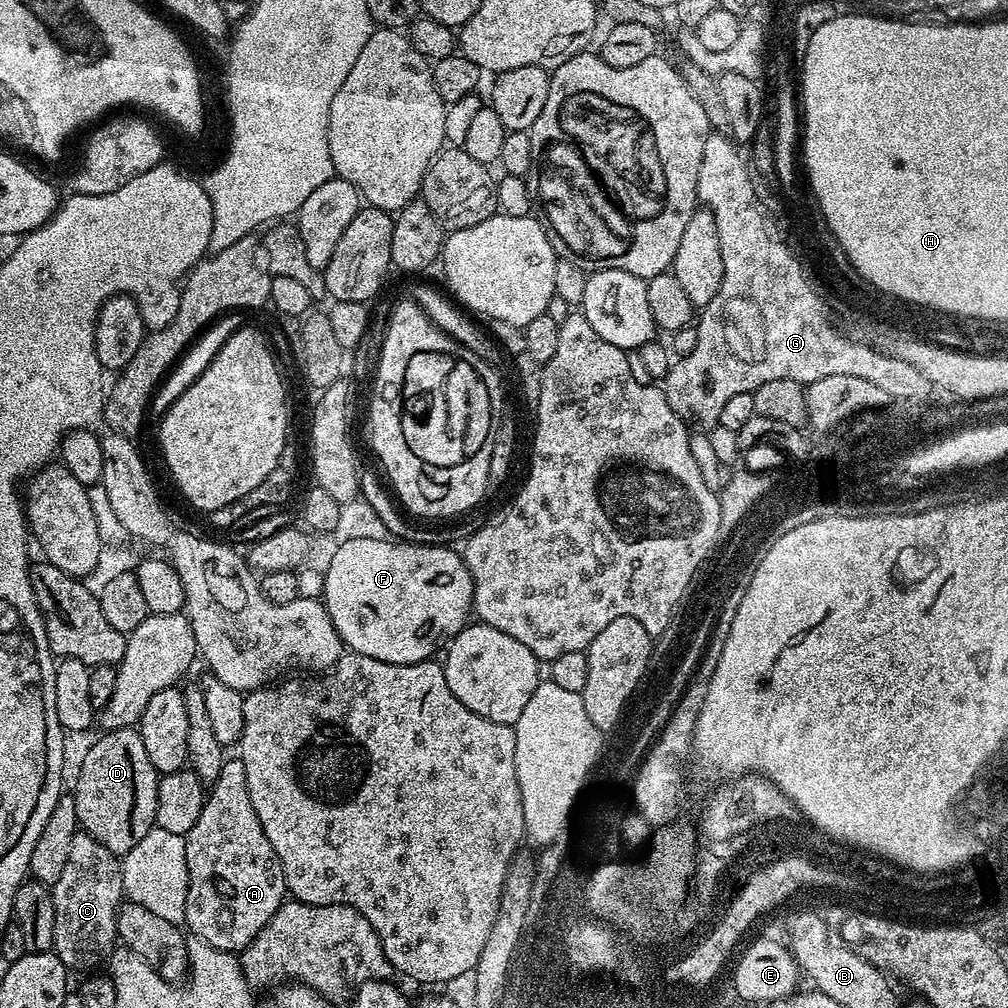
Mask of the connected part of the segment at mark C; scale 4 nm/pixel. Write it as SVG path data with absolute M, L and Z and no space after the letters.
M78 832L70 842L66 867L51 890L54 898L52 951L72 972L103 961L115 947L116 914L124 900L123 869L119 859L88 833Z

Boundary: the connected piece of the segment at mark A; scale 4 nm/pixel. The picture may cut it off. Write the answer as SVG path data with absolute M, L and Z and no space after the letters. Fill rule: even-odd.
M225 759L222 771L218 773L218 778L207 789L202 814L198 814L198 822L194 822L194 826L184 837L184 845L186 846L186 870L188 871L186 914L184 915L187 931L193 936L204 939L210 946L217 947L218 950L235 954L243 952L244 947L260 933L262 926L266 926L266 922L270 922L270 918L274 918L276 911L285 904L288 884L284 881L284 871L280 865L278 854L274 854L274 846L270 846L270 838L266 838L266 830L262 830L262 822L258 822L258 814L254 814L254 805L250 802L250 790L246 787L246 766L242 766L240 759Z

